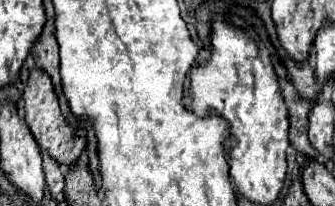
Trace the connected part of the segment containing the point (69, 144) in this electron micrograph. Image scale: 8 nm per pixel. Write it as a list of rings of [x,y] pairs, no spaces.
[[[37,69],[31,71],[31,77],[29,77],[25,93],[23,93],[23,109],[25,109],[25,123],[27,123],[29,131],[33,133],[39,149],[45,155],[49,155],[51,159],[55,159],[59,165],[75,165],[87,145],[85,129],[81,129],[81,127],[75,129],[65,121],[47,73],[37,71]]]

